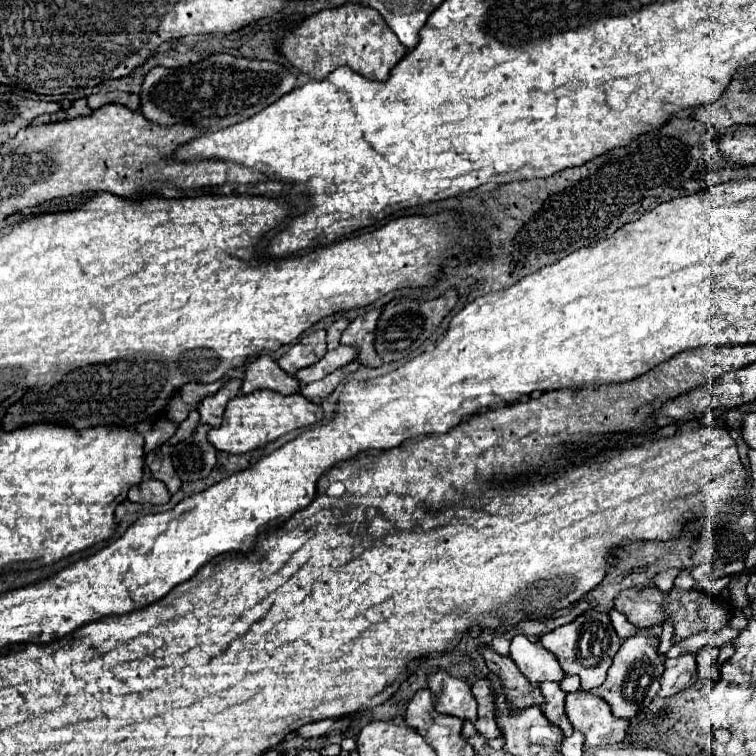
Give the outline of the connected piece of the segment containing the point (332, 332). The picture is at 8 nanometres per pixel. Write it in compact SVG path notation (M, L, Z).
M339 318L335 320L329 328L327 328L327 346L333 350L335 346L339 346L339 338L341 338L341 332L345 330L347 326L347 320L345 318Z

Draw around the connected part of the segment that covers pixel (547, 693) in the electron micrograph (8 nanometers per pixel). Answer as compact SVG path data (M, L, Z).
M541 682L539 688L541 688L541 694L545 698L545 702L541 704L543 714L547 716L549 722L557 724L565 736L571 736L573 726L565 714L565 692L561 690L561 686L557 682Z

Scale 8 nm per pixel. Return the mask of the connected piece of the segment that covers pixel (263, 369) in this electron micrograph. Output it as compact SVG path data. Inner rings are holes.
M259 356L245 372L243 380L243 392L255 392L255 390L275 390L283 396L299 392L299 380L295 376L289 376L271 356Z

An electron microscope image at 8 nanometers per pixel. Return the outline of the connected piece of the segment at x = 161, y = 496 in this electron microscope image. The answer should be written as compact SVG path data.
M151 478L135 484L129 490L129 500L139 502L139 504L167 504L169 502L169 492L163 486L163 482Z

